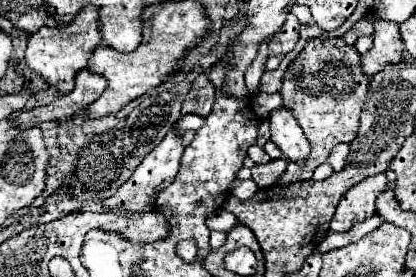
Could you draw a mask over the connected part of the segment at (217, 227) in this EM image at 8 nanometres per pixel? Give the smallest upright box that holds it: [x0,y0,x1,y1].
[206,209,237,232]

